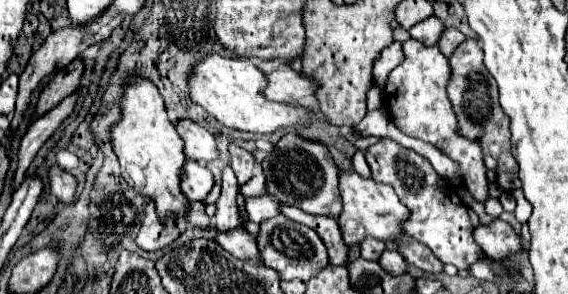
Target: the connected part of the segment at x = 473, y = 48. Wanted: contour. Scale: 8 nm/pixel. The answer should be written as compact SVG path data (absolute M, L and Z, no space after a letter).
M466 38L460 44L460 48L456 48L456 52L450 56L450 64L452 64L452 78L448 82L448 98L458 116L460 134L470 140L480 140L484 146L484 154L490 154L492 158L496 158L498 184L506 192L520 188L516 158L512 156L512 146L510 146L510 120L504 114L504 110L500 110L498 88L496 88L496 82L492 80L492 76L488 74L488 70L484 68L482 48L480 48L478 40Z

